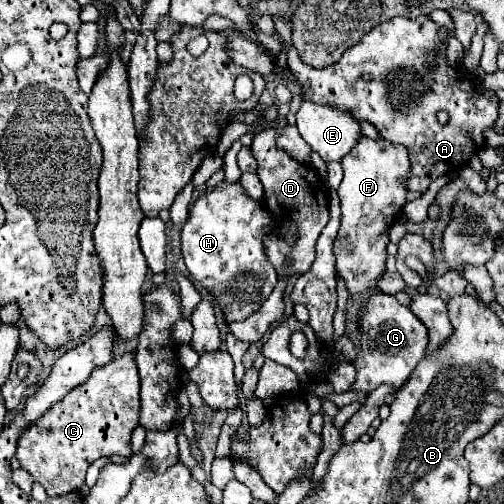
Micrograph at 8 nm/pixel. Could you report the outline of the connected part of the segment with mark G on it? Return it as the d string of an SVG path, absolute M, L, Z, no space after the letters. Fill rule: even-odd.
M371 292L371 296L363 302L361 314L359 314L359 352L353 360L357 368L355 382L349 386L351 392L373 392L381 384L393 386L397 392L413 372L413 368L419 364L419 360L425 356L427 350L427 328L425 324L413 316L413 312L407 306L401 306L395 296L383 294L383 292Z

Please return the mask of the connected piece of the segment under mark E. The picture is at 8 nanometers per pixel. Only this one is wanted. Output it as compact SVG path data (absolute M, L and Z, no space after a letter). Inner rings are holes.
M303 100L301 108L297 110L297 130L299 130L301 138L313 148L313 152L317 152L325 162L341 160L355 146L357 138L361 136L359 120L355 120L351 114L343 114L341 110L337 110L333 106L315 104L311 100Z

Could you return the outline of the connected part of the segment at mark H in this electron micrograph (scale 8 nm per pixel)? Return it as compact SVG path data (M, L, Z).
M221 182L213 190L203 192L195 204L191 206L189 218L181 230L181 252L185 266L193 280L201 282L209 294L217 300L223 316L227 322L239 322L249 318L253 310L261 308L261 302L273 292L273 286L277 284L277 272L271 266L271 262L265 256L263 240L273 234L273 218L269 210L265 208L263 200L255 200L245 194L241 182Z

